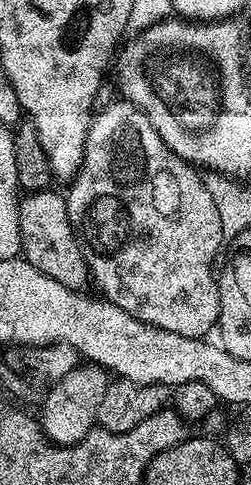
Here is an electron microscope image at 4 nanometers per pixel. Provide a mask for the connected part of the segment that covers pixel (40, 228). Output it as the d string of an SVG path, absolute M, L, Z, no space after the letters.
M55 188L38 190L32 194L24 193L19 200L19 227L21 228L22 257L26 258L33 268L45 272L57 284L65 284L65 288L82 291L86 282L89 282L87 258L67 218L67 200L62 193L58 194Z

